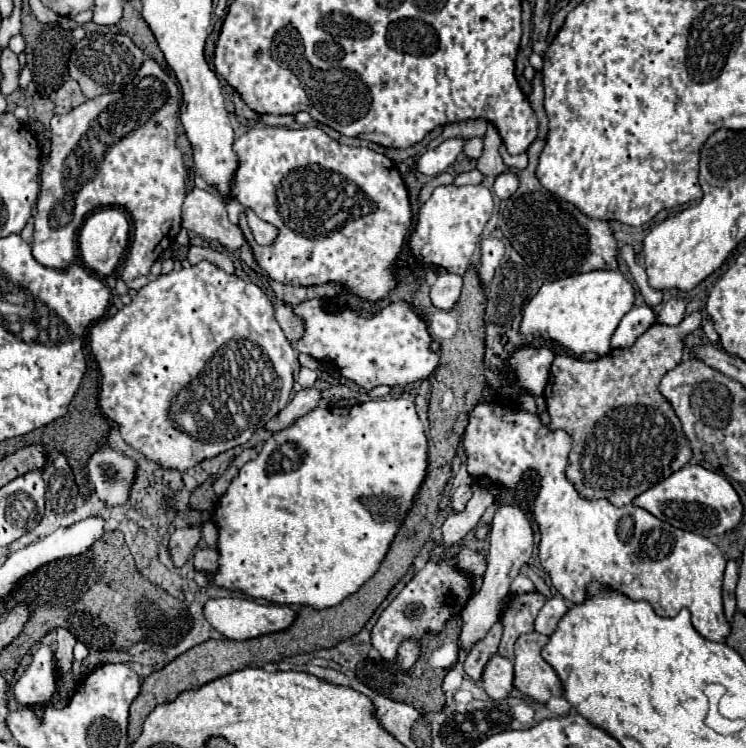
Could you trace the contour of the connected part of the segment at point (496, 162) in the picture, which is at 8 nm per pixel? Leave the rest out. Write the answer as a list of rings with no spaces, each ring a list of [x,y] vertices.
[[[489,126],[487,136],[483,138],[483,154],[477,160],[479,170],[485,176],[501,176],[501,174],[507,174],[511,170],[509,166],[505,166],[503,158],[499,156],[499,144],[501,144],[501,138],[499,138],[495,126]]]

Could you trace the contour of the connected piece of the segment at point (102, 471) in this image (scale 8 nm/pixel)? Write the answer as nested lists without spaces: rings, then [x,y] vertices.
[[[103,448],[89,458],[87,470],[97,496],[107,506],[119,506],[127,502],[129,488],[135,476],[135,462],[131,458]]]

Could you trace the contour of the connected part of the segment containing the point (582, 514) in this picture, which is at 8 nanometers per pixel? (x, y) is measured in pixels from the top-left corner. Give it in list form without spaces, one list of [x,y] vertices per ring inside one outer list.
[[[477,404],[469,416],[469,424],[465,428],[465,452],[467,452],[467,470],[473,478],[487,476],[495,484],[503,484],[507,488],[517,488],[523,476],[539,474],[541,486],[533,500],[533,516],[541,532],[539,542],[539,562],[551,576],[551,584],[555,590],[569,602],[583,602],[585,584],[591,580],[599,580],[621,594],[627,594],[631,600],[647,600],[659,616],[673,618],[681,608],[691,610],[693,628],[707,640],[725,642],[729,636],[729,622],[723,616],[723,600],[721,600],[721,584],[727,560],[721,550],[705,536],[673,528],[663,524],[663,520],[651,516],[647,510],[639,506],[611,506],[607,500],[585,500],[575,494],[575,488],[565,478],[567,454],[571,450],[571,438],[563,430],[551,432],[547,426],[541,426],[537,414],[519,412],[515,408],[503,408],[493,404]]]

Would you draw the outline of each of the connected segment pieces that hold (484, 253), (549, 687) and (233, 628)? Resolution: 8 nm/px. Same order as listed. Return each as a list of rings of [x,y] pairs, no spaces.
[[[487,238],[487,240],[481,242],[481,260],[479,260],[479,266],[477,266],[477,274],[479,274],[483,288],[487,288],[491,284],[493,272],[499,266],[503,254],[505,254],[505,246],[503,246],[501,240]]]
[[[539,632],[521,634],[515,642],[515,680],[513,686],[525,696],[547,702],[553,696],[561,696],[561,680],[555,670],[541,658],[541,648],[547,644],[547,636]]]
[[[217,598],[217,600],[209,600],[203,608],[205,620],[225,638],[229,640],[249,640],[249,638],[257,638],[263,634],[271,634],[271,632],[279,632],[285,630],[293,618],[295,612],[289,606],[280,604],[259,604],[253,600],[245,600],[245,598]]]

